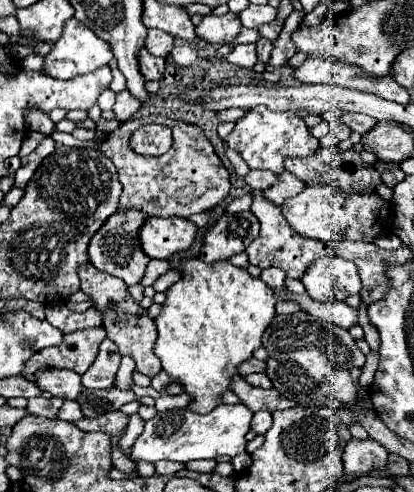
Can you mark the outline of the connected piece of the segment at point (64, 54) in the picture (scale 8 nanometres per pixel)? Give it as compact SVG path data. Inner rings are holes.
M72 17L64 23L62 37L52 45L52 51L44 57L44 65L40 71L54 79L72 79L76 75L96 71L98 67L104 67L110 61L112 61L112 51L108 51L108 45L102 39L96 39L96 35L92 35L92 31L84 27L84 23L78 23Z

